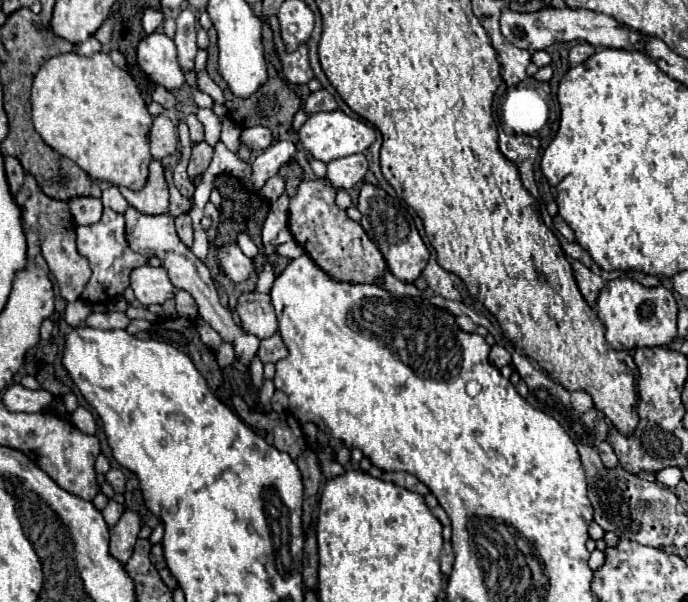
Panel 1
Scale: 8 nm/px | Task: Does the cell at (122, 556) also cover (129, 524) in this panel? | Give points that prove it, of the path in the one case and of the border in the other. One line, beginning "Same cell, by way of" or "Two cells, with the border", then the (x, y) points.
Same cell, by way of (122, 540)

